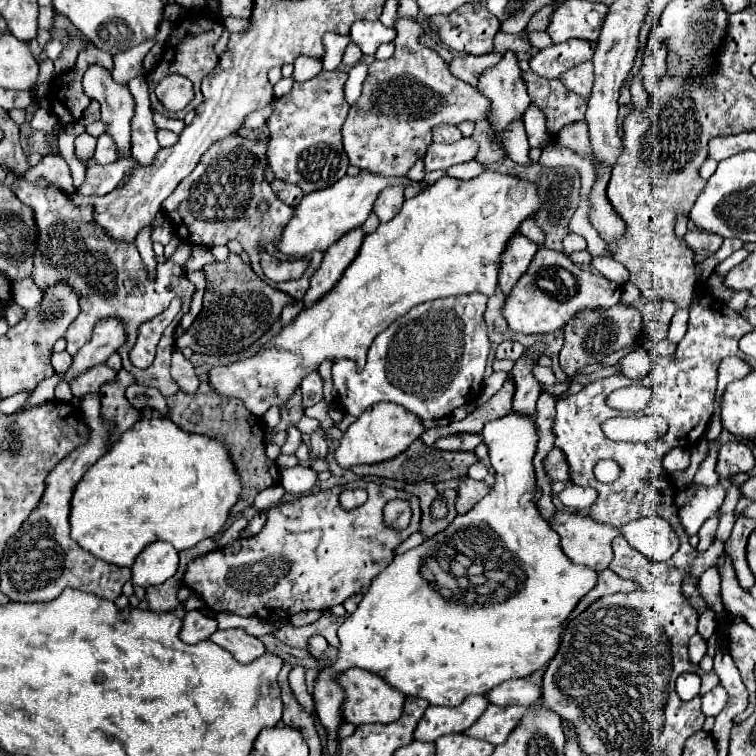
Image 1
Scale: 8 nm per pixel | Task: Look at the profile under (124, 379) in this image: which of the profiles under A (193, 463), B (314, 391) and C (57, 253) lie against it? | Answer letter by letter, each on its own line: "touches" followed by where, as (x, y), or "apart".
A: touches (126, 430)
B: apart
C: touches (130, 373)

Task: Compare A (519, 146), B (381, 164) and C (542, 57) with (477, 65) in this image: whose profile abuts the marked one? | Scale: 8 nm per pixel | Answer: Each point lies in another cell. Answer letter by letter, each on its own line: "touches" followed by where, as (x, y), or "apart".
A: apart
B: touches (460, 78)
C: apart

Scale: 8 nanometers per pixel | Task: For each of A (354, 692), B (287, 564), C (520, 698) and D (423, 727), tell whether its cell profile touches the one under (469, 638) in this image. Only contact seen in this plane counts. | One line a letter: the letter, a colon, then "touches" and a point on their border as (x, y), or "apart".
A: touches (369, 672)
B: touches (378, 574)
C: touches (504, 682)
D: touches (459, 703)

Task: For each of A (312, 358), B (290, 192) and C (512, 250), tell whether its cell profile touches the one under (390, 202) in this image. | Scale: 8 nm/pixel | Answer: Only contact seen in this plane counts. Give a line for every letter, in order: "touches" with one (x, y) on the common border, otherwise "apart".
A: touches (396, 214)
B: apart
C: apart

